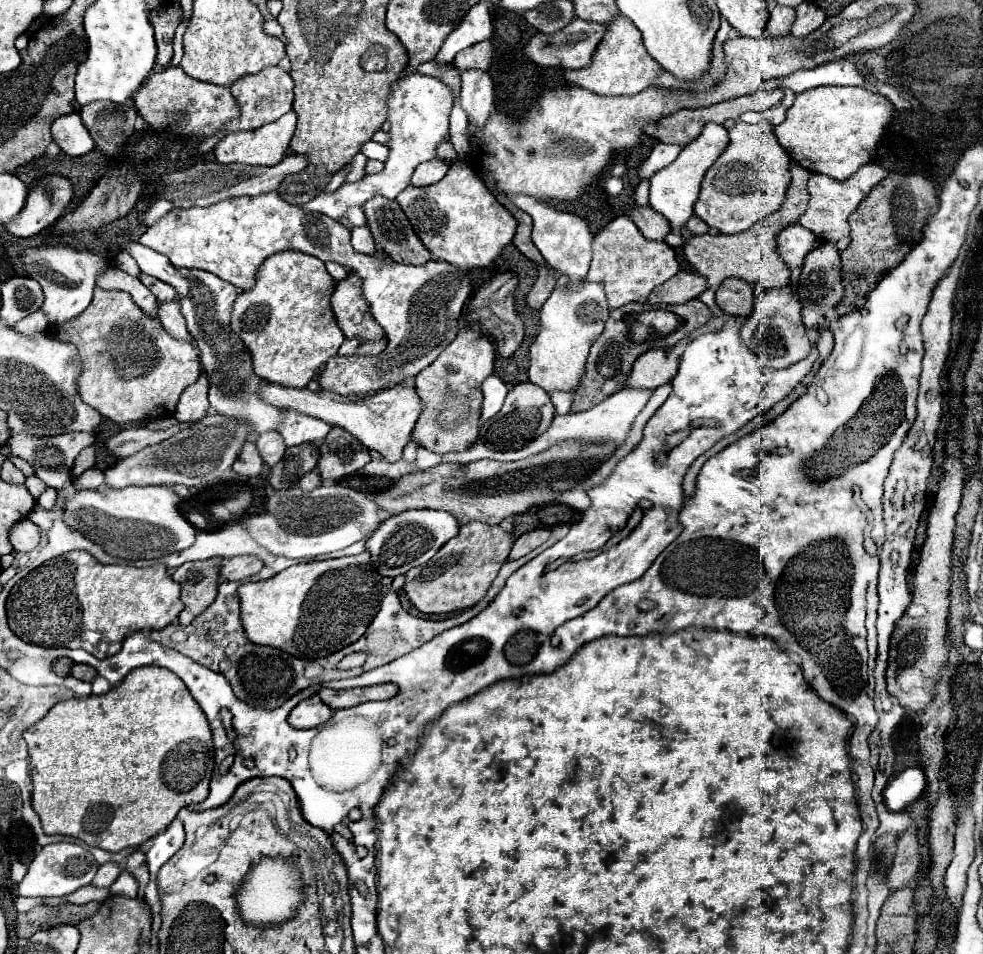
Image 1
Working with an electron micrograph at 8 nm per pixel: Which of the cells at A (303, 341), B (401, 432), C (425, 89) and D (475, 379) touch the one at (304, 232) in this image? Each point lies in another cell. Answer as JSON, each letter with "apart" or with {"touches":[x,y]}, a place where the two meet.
{"A":{"touches":[277,253]},"B":{"touches":[358,396]},"C":{"touches":[320,213]},"D":{"touches":[438,354]}}

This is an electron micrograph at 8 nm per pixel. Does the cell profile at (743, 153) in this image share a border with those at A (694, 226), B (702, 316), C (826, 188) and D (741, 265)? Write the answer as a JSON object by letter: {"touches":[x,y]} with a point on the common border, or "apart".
{"A":{"touches":[702,220]},"B":"apart","C":"apart","D":{"touches":[769,213]}}

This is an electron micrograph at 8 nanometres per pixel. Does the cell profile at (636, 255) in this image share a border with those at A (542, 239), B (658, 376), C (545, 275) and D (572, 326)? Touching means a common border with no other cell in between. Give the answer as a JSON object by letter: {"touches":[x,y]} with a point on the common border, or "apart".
{"A":{"touches":[591,257]},"B":"apart","C":"apart","D":{"touches":[603,290]}}

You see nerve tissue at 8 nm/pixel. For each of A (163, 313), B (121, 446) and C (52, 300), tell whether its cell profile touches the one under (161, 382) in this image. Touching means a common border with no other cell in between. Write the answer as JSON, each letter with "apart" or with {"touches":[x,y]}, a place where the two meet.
{"A":{"touches":[171,335]},"B":{"touches":[134,423]},"C":{"touches":[76,316]}}

